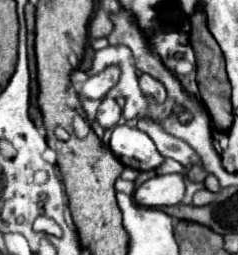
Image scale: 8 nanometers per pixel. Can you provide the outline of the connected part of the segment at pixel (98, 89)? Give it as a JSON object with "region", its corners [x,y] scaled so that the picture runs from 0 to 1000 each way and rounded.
{"region":[[[462,259],[445,275],[429,275],[420,290],[403,298],[378,298],[345,345],[336,345],[336,369],[353,384],[387,384],[387,392],[420,392],[454,369],[454,353],[496,322],[496,298],[504,298],[504,275],[487,259]]]}

